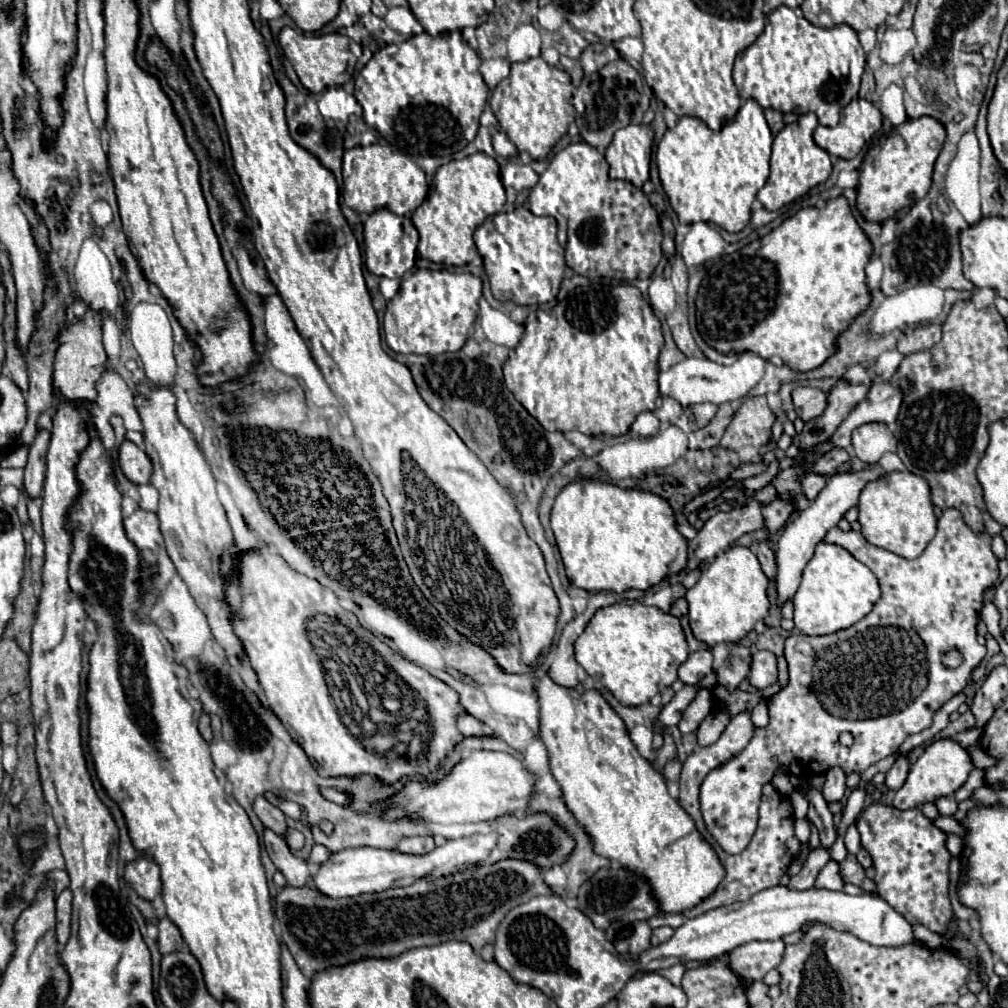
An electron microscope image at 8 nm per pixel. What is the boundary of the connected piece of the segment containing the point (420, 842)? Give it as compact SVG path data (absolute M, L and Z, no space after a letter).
M405 836L397 846L399 852L407 854L427 854L431 852L431 848L435 848L431 836Z

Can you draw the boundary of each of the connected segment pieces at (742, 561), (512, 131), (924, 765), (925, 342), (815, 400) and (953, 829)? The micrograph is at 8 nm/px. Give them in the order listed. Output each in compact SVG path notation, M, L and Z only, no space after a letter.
M731 546L719 552L717 558L701 570L697 584L687 590L689 622L697 640L715 646L719 642L737 642L753 630L757 620L763 620L769 612L767 600L769 580L761 570L757 556L745 546Z
M543 58L511 64L511 74L497 84L491 96L491 108L499 120L499 128L509 136L519 152L527 152L533 160L545 160L549 150L574 122L571 106L573 84L565 70L549 66Z
M951 738L937 740L937 742L929 744L923 750L923 754L911 764L905 784L895 792L893 806L907 810L907 808L917 808L923 802L935 802L941 796L953 796L965 784L971 770L973 770L971 754L963 746L959 746L959 742L955 742Z
M925 324L925 326L917 326L905 332L905 336L897 342L897 350L907 356L913 352L927 350L939 340L941 340L941 324Z
M811 386L795 388L795 392L791 392L791 398L793 398L795 412L803 422L817 418L827 406L825 392L821 392L819 388L811 388Z
M939 816L939 818L935 818L933 820L933 824L941 830L941 832L945 832L945 834L963 834L963 828L961 828L961 824L955 820L955 818L951 818L951 816Z

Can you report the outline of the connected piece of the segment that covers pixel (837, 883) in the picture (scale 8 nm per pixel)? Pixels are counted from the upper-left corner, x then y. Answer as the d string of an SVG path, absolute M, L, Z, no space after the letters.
M829 860L829 864L819 872L815 886L817 888L827 888L827 890L843 890L845 882L839 874L839 864L835 860Z

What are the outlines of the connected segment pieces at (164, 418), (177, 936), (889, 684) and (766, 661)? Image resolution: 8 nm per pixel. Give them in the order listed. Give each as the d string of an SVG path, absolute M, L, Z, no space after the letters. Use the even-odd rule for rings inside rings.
M167 386L149 388L149 404L143 404L143 396L135 396L135 410L143 422L145 452L153 462L151 484L159 490L157 518L161 522L161 534L165 538L167 552L189 586L197 606L205 612L211 632L227 656L243 656L239 638L233 634L231 610L223 600L225 580L219 576L221 552L233 548L233 532L227 522L225 510L215 492L215 478L211 474L205 456L197 448L197 440L191 430L179 420L177 396Z
M161 918L159 920L159 952L161 954L171 954L183 948L183 938L179 928L169 920L169 918Z
M949 508L943 512L935 538L927 544L925 552L913 560L905 560L885 548L869 544L861 532L843 532L837 526L825 534L825 542L843 546L863 562L877 576L881 598L863 620L845 630L827 636L799 634L787 638L785 660L791 670L789 686L769 700L769 726L757 728L753 740L737 758L711 772L711 814L703 814L703 822L727 854L739 854L751 842L757 828L761 788L771 782L779 766L783 766L787 774L803 776L805 780L825 774L827 768L833 766L841 766L845 774L855 770L865 772L871 764L895 754L907 736L929 728L935 710L967 686L973 668L985 656L985 646L977 642L975 624L983 608L983 592L995 584L999 568L997 558L991 552L989 534L975 534L967 528L959 510ZM951 648L957 648L965 658L957 670L947 670L941 664L941 654ZM843 730L853 734L853 746L839 744L839 734Z
M753 650L753 664L749 680L755 688L763 690L777 682L777 656L765 650Z

